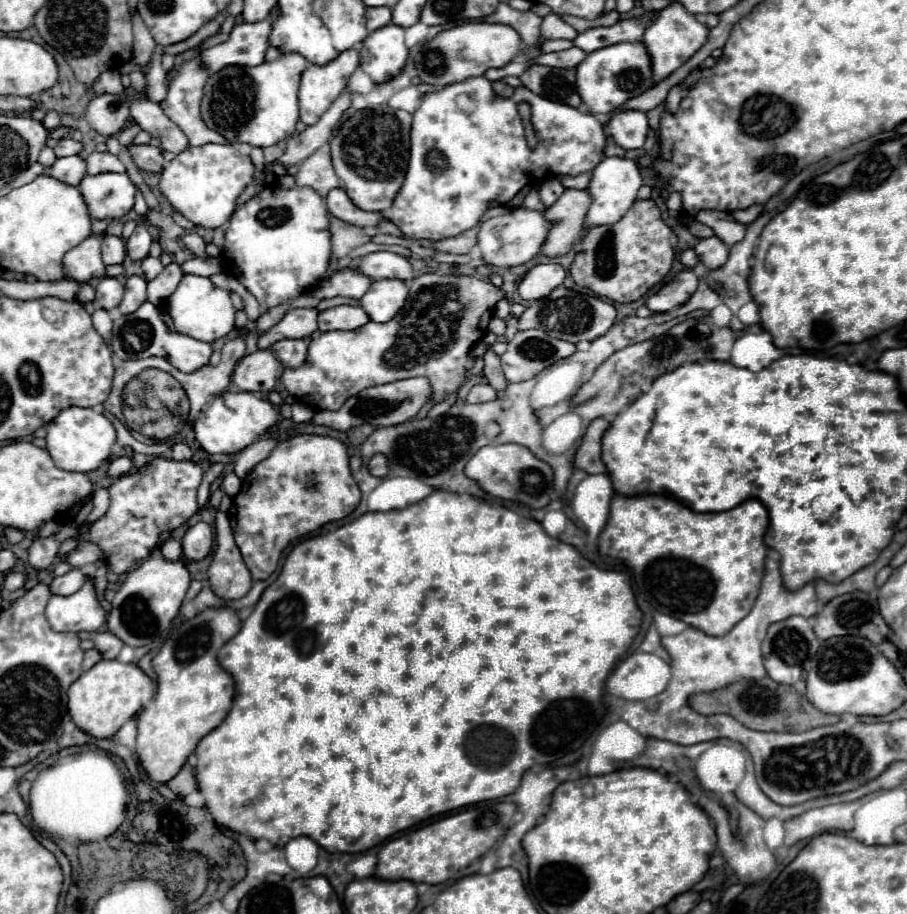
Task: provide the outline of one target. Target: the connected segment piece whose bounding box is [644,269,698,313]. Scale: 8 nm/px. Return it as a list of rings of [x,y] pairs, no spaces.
[[[684,269],[672,281],[662,285],[656,293],[652,293],[644,305],[654,313],[666,313],[674,307],[684,305],[686,299],[690,299],[690,295],[694,295],[696,289],[698,277],[690,269]]]

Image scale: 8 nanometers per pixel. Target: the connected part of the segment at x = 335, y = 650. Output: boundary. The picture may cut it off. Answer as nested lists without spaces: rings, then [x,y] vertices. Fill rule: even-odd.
[[[432,491],[426,499],[412,503],[404,509],[394,509],[394,511],[384,511],[384,513],[364,513],[362,517],[354,519],[352,523],[346,523],[342,527],[338,527],[332,533],[326,535],[316,535],[310,539],[300,541],[298,545],[294,545],[294,549],[290,551],[290,555],[286,557],[282,571],[278,575],[278,579],[262,593],[260,601],[254,605],[252,615],[242,623],[240,631],[218,651],[218,663],[222,665],[224,671],[228,671],[236,683],[236,695],[234,695],[234,703],[226,715],[226,719],[214,729],[210,731],[196,747],[194,755],[198,759],[196,767],[194,767],[194,775],[198,781],[198,791],[204,797],[204,807],[208,809],[208,813],[212,815],[214,823],[220,827],[226,827],[230,831],[242,833],[250,839],[266,839],[270,845],[274,847],[284,847],[290,839],[296,837],[310,837],[314,839],[320,847],[324,847],[328,853],[362,853],[380,845],[382,841],[386,841],[388,837],[410,829],[430,817],[466,807],[466,805],[474,805],[480,801],[488,801],[488,799],[498,799],[504,795],[514,793],[520,787],[522,775],[526,769],[530,769],[536,763],[554,763],[556,759],[560,759],[562,755],[576,751],[578,747],[582,747],[582,743],[594,733],[592,727],[600,725],[602,721],[602,687],[604,681],[608,677],[608,673],[612,671],[612,667],[618,663],[618,659],[626,653],[626,649],[630,647],[632,639],[636,637],[636,633],[640,631],[640,623],[642,623],[642,611],[636,605],[632,587],[630,587],[630,577],[626,571],[602,571],[598,567],[594,567],[588,559],[584,559],[572,545],[566,545],[558,539],[552,539],[550,535],[546,535],[546,531],[542,529],[542,525],[534,519],[522,517],[518,513],[514,513],[512,509],[506,507],[490,507],[488,503],[484,503],[482,499],[470,497],[466,493],[450,493],[450,491]]]

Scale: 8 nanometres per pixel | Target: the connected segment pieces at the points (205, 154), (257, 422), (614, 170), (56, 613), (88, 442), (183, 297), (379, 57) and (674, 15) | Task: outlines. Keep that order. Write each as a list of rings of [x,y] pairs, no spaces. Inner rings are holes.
[[[200,145],[188,147],[176,155],[162,171],[160,191],[188,221],[198,227],[216,229],[222,227],[234,213],[234,203],[244,191],[244,187],[254,177],[254,165],[248,155],[242,155],[234,145]]]
[[[226,391],[218,395],[196,419],[194,433],[196,441],[202,445],[202,449],[210,455],[216,453],[240,453],[244,447],[258,441],[278,419],[278,413],[272,403],[258,399],[254,393],[232,393]]]
[[[604,157],[598,163],[598,167],[592,171],[592,179],[590,179],[590,185],[588,185],[592,205],[586,213],[584,227],[594,229],[594,227],[600,227],[600,225],[618,223],[618,219],[622,219],[622,215],[636,201],[636,193],[638,193],[640,185],[642,185],[642,177],[640,177],[636,161],[622,159],[622,157]]]
[[[86,577],[74,595],[52,595],[46,607],[46,619],[54,631],[98,631],[106,623],[106,613],[100,609],[94,579]]]
[[[82,407],[62,409],[58,413],[58,417],[52,419],[46,425],[46,433],[48,433],[46,435],[46,449],[52,455],[54,465],[58,469],[64,469],[64,471],[94,471],[94,469],[98,469],[104,461],[110,459],[110,447],[116,441],[116,429],[114,429],[114,425],[102,413],[98,413],[94,409],[82,409]]]
[[[184,275],[176,291],[166,299],[166,311],[170,313],[174,321],[174,329],[178,333],[190,335],[198,341],[214,343],[222,337],[226,337],[234,329],[234,305],[230,299],[230,293],[216,287],[210,277],[198,277],[198,275]]]
[[[392,23],[372,31],[364,39],[364,47],[360,51],[360,67],[376,83],[398,75],[406,59],[408,47],[404,45],[404,29]]]
[[[670,3],[660,11],[660,17],[646,27],[642,43],[652,61],[652,79],[654,83],[664,81],[670,73],[674,73],[680,65],[684,65],[708,39],[708,27],[700,23],[692,13],[688,13],[680,3]]]

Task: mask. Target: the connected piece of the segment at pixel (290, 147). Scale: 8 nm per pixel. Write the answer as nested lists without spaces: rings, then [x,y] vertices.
[[[350,87],[344,89],[344,93],[332,103],[332,107],[320,117],[320,121],[316,125],[310,125],[310,127],[306,127],[306,131],[290,137],[284,155],[280,159],[276,159],[274,163],[282,165],[282,167],[292,167],[292,165],[298,165],[304,159],[308,159],[318,147],[322,147],[332,137],[332,129],[336,127],[336,123],[340,121],[342,113],[348,109],[348,105],[350,105]]]

